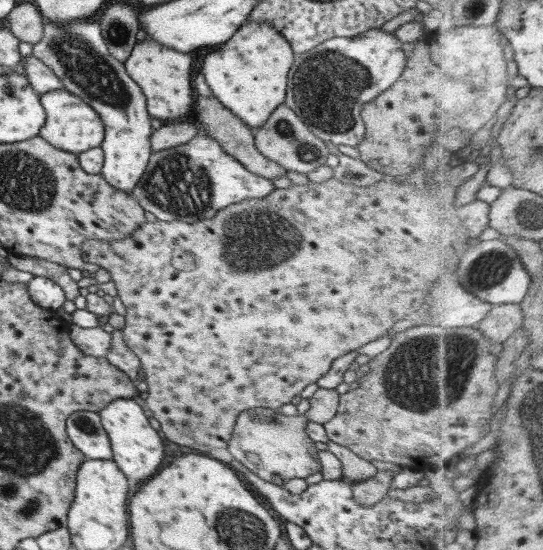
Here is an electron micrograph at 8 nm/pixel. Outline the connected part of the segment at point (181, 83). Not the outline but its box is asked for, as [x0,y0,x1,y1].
[125,39,192,122]

